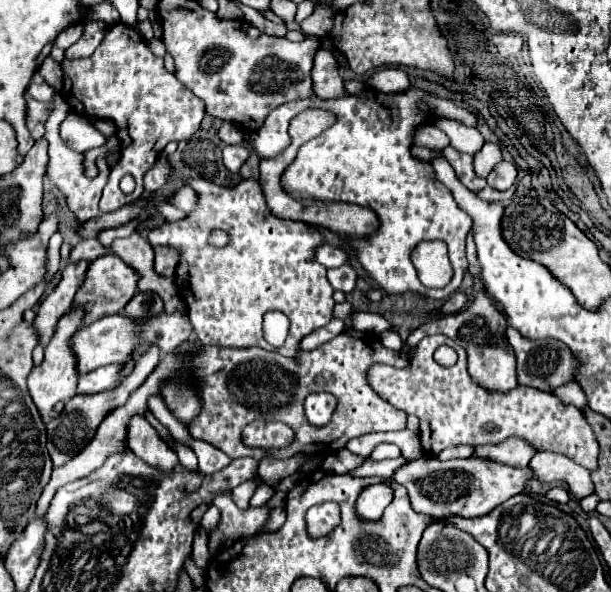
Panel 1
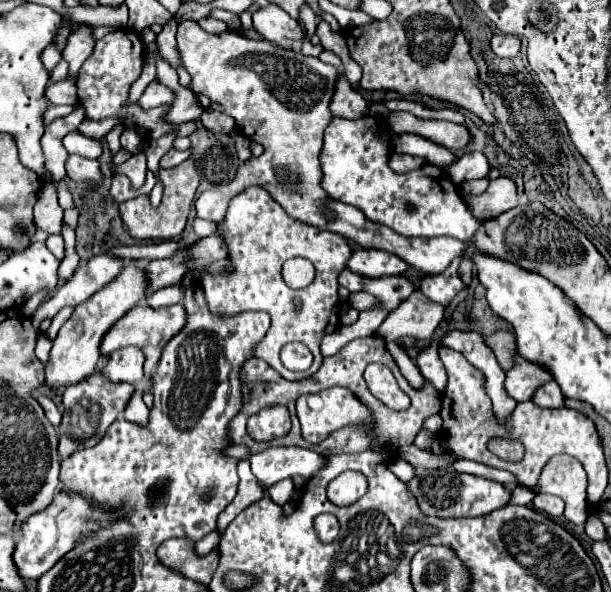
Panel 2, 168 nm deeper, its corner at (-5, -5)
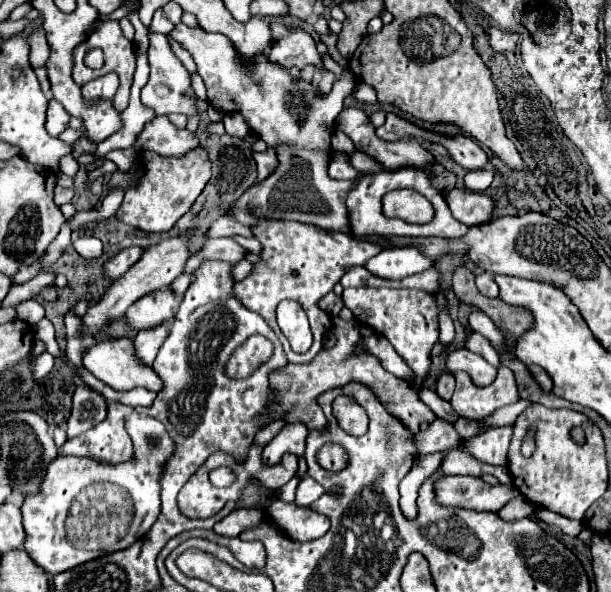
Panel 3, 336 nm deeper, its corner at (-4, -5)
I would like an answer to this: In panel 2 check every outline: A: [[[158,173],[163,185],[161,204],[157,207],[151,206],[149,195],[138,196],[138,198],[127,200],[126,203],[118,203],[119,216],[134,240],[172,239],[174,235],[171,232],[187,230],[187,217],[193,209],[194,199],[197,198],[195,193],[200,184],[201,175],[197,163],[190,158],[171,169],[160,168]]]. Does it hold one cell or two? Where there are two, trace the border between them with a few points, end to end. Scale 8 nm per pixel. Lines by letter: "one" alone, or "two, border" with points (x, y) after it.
A: one

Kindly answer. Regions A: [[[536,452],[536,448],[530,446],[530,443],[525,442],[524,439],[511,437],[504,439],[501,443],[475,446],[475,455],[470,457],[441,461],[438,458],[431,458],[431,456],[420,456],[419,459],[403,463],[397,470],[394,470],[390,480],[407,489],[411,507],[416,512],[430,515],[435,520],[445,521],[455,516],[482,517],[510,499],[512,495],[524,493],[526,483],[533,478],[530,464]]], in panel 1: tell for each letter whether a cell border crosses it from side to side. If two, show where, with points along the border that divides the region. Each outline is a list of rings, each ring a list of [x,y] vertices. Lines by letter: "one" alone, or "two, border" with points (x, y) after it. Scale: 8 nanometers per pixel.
A: two, border (474, 455), (491, 458), (516, 467), (529, 466)

